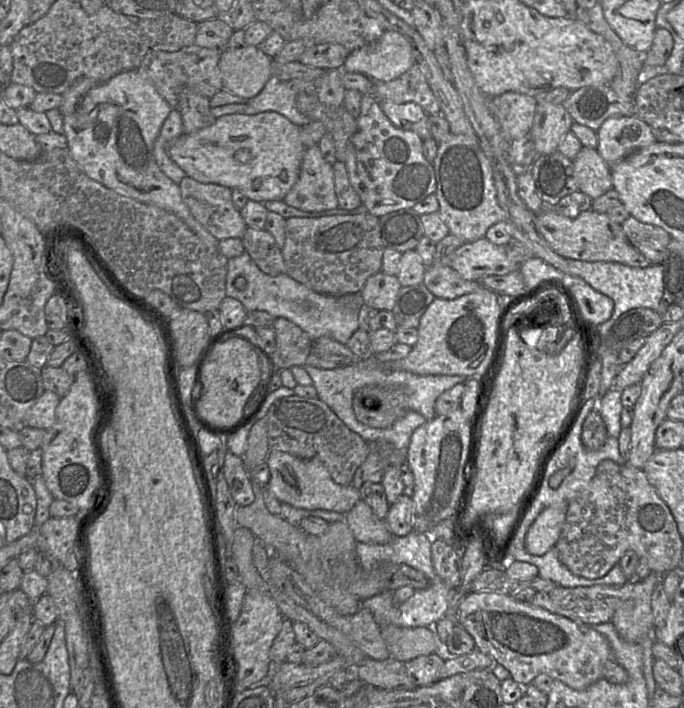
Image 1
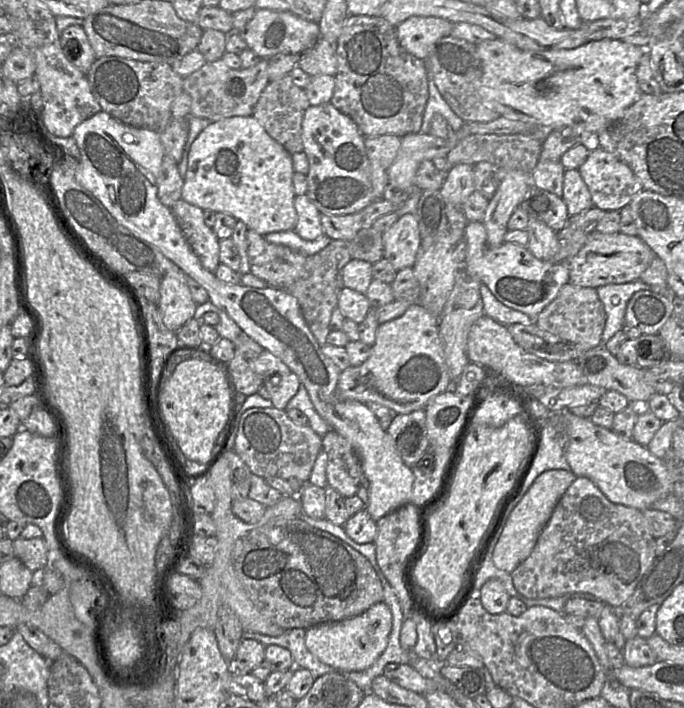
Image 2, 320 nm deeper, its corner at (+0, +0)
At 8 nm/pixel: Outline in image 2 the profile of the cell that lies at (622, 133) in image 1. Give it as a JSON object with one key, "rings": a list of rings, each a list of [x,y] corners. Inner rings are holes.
{"rings":[[[596,147],[589,152],[585,162],[578,168],[591,194],[593,206],[603,211],[620,211],[632,198],[644,190],[631,168],[616,155]]]}

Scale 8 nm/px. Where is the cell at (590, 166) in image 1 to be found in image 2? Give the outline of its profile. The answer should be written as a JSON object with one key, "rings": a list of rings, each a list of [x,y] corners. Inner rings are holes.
{"rings":[[[578,169],[565,170],[561,197],[570,217],[593,207],[591,194]]]}

